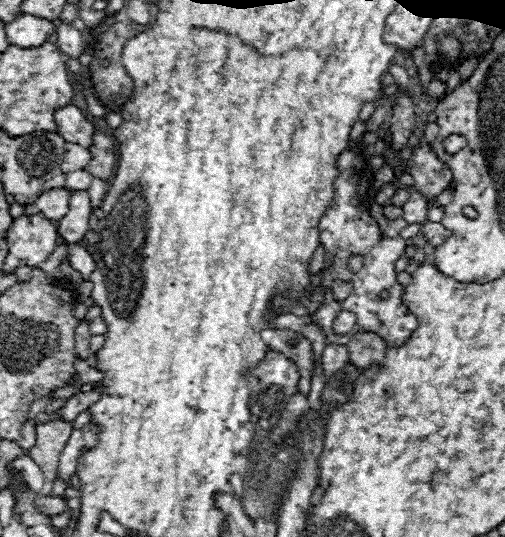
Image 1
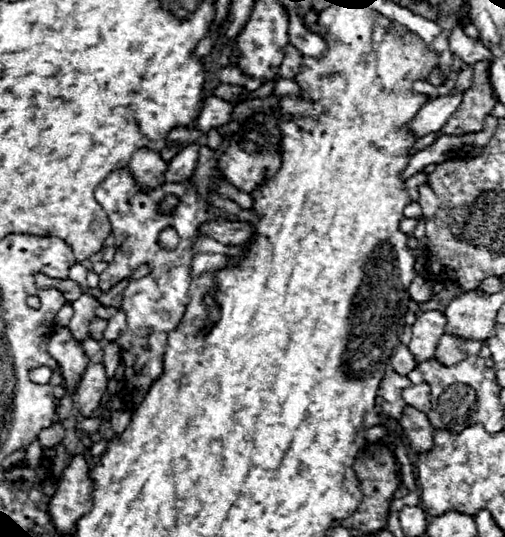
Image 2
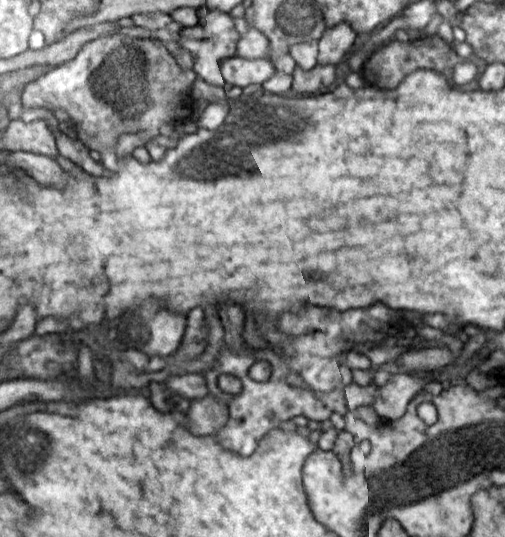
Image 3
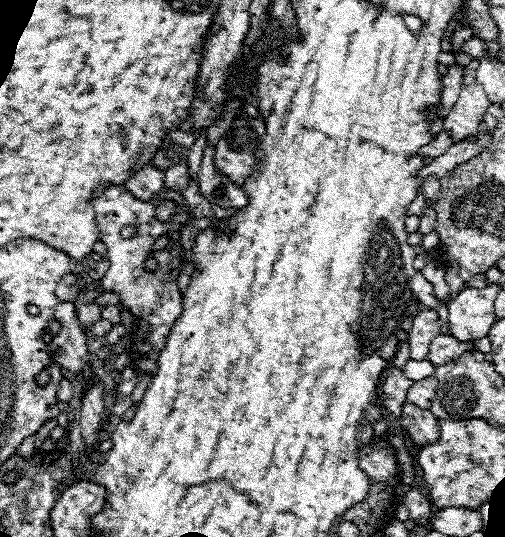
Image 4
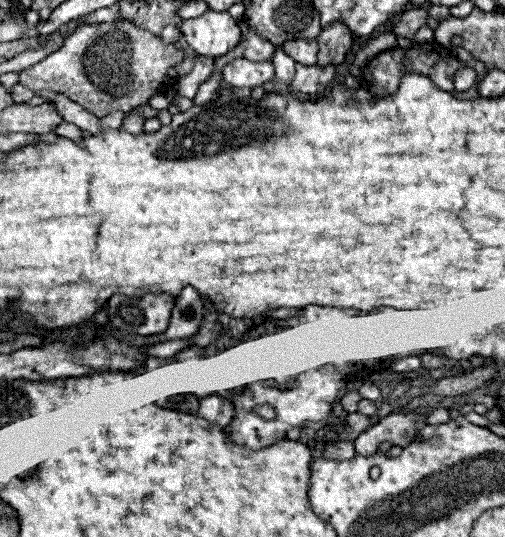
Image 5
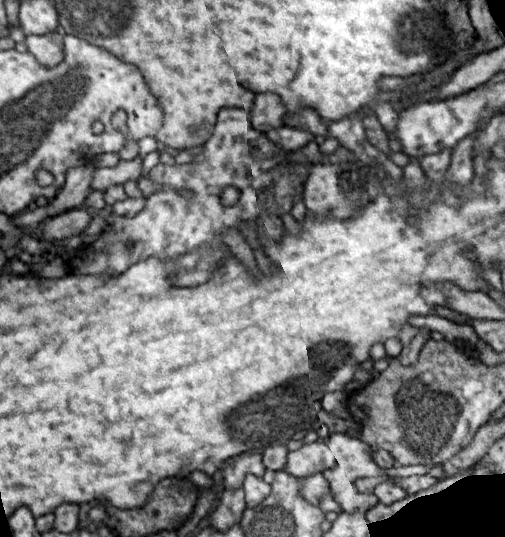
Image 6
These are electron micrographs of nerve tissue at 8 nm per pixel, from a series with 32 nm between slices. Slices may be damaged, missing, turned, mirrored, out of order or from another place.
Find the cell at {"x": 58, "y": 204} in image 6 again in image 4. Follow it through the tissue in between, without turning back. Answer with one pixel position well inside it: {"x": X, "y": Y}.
{"x": 68, "y": 349}

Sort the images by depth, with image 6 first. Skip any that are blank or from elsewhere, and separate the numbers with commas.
6, 2, 3, 1, 4, 5

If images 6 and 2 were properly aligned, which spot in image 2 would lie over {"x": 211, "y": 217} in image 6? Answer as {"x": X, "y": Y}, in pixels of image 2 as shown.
{"x": 174, "y": 266}

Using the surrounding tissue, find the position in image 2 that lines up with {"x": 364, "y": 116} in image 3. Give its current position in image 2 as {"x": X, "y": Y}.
{"x": 338, "y": 427}

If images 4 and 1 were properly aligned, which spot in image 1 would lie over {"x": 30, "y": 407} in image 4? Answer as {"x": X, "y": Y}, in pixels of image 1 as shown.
{"x": 464, "y": 114}

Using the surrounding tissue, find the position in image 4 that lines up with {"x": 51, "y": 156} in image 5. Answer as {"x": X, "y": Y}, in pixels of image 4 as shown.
{"x": 419, "y": 120}

